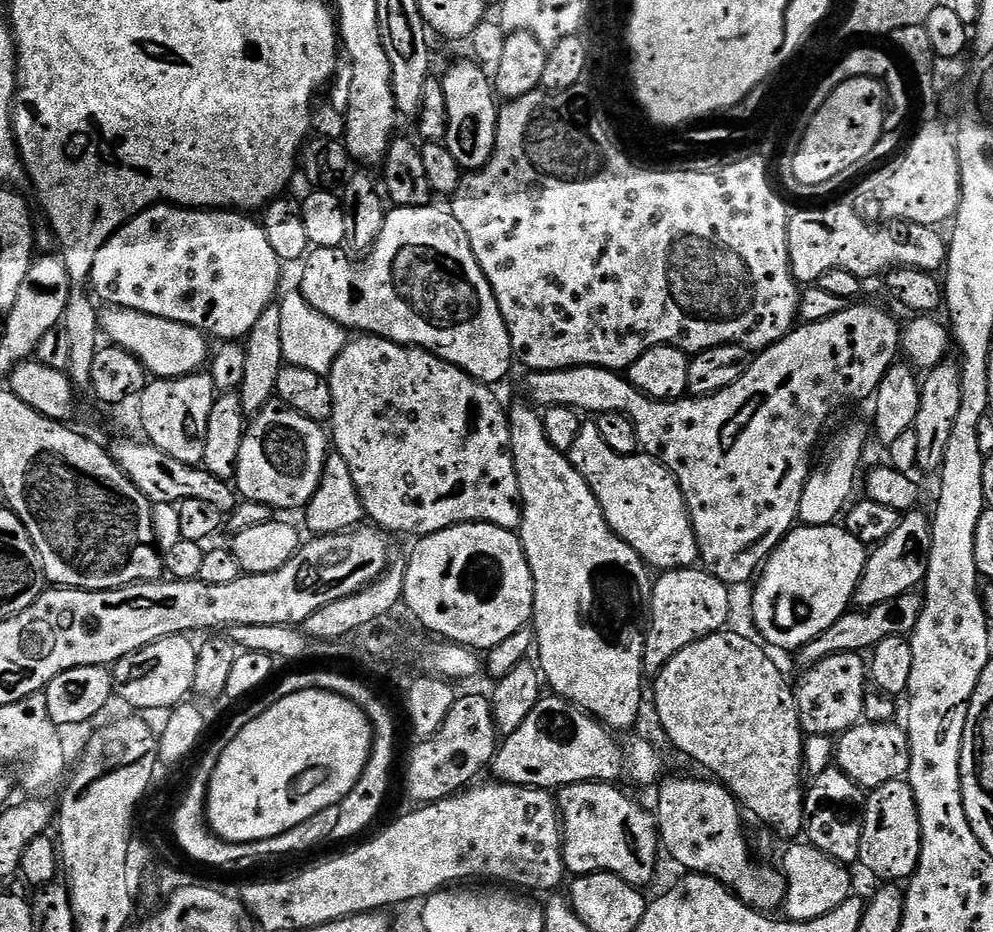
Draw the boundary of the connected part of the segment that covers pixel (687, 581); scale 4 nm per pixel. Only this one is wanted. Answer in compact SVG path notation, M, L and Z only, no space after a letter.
M703 567L664 570L655 577L652 586L650 619L644 638L644 670L655 674L686 646L715 632L725 631L728 615L732 612L729 585L714 578Z

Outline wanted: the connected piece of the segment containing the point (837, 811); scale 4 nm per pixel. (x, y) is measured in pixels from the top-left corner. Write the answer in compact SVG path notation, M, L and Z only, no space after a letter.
M836 766L813 777L804 797L805 835L809 843L843 864L855 863L860 855L861 818L866 794L863 788Z

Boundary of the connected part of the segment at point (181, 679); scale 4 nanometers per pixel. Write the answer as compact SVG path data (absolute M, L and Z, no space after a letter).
M187 635L167 636L147 644L136 652L117 660L111 665L112 686L115 695L130 702L136 710L148 707L168 707L173 709L192 692L197 645L191 644Z

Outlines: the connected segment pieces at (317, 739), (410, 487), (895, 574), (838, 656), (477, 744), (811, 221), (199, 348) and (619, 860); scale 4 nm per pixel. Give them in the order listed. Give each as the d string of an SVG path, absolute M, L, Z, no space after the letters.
M307 688L281 700L273 699L271 703L265 712L257 711L255 718L238 730L230 746L222 750L208 783L208 798L204 802L208 827L215 836L233 846L274 838L298 826L298 822L314 818L318 810L337 807L362 778L372 753L374 725L353 700Z
M360 334L349 339L348 345L338 354L332 371L328 373L328 385L332 391L332 419L330 421L330 440L334 451L346 458L346 466L350 466L350 475L354 478L354 486L360 495L364 507L364 515L375 527L389 533L405 532L411 538L429 536L441 532L455 524L493 524L499 528L519 529L522 505L518 474L512 457L512 425L508 422L508 412L500 405L489 385L474 379L461 368L439 360L433 352L424 348L413 348L406 344L396 344L381 336Z
M921 510L905 512L893 529L871 549L868 564L856 587L855 603L861 609L872 608L887 600L897 600L902 594L919 589L928 573L928 555L932 541L932 522L929 513Z
M836 652L827 656L807 669L808 672L795 685L796 712L800 715L800 727L807 735L824 735L831 738L839 737L840 733L847 732L855 724L864 720L864 696L870 691L869 669L863 655L854 652Z
M461 695L454 702L442 730L428 740L421 740L408 756L408 792L421 805L446 800L467 789L480 771L487 769L496 756L498 733L492 701L487 695Z
M851 203L832 204L829 208L808 208L805 212L793 211L788 217L788 249L794 278L801 285L815 285L830 270L846 270L861 278L887 274L893 268L917 268L923 272L939 273L948 259L945 237L940 237L935 227L927 224L892 222L887 226L863 220Z
M105 307L100 312L100 327L103 335L108 336L117 348L124 348L144 363L145 369L153 377L188 376L191 372L201 371L209 363L209 337L178 322L170 322L166 318L158 318L150 314L142 314L129 308Z
M598 780L580 781L559 789L558 807L564 837L564 866L573 877L589 876L591 872L609 872L628 884L645 886L656 872L656 859L662 856L658 821L636 800L631 800L615 783Z

